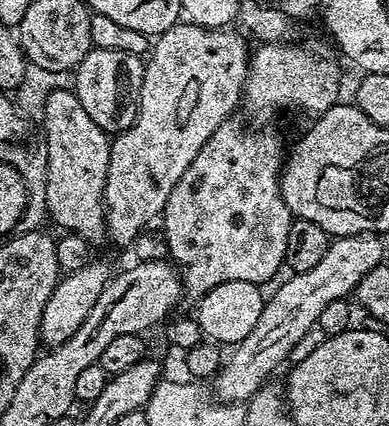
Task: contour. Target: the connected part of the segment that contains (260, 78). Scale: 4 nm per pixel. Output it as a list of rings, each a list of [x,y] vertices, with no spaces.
[[[261,44],[252,51],[249,60],[249,75],[245,78],[244,105],[249,105],[257,114],[269,114],[272,110],[302,110],[308,116],[327,112],[338,105],[341,94],[341,74],[329,70],[317,55],[313,46],[294,44]]]

